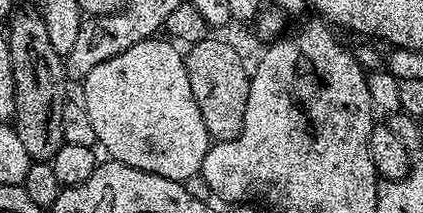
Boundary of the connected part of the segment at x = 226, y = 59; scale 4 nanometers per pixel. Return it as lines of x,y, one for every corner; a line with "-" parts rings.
208,37
192,44
184,63
189,73
189,89
193,89
193,101
201,109
201,121
205,121
208,135
216,143
236,139
245,125
245,105
249,105
251,75
240,53
227,41

